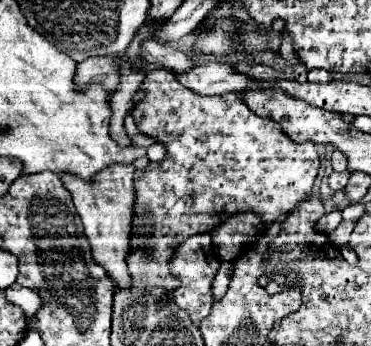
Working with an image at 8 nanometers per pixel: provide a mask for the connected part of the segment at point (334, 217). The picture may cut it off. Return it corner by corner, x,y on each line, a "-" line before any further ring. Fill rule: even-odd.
332,210
330,214
324,214
324,216
318,220
316,228
318,228
318,232
322,232
322,234
330,234
340,222
342,222
340,210

